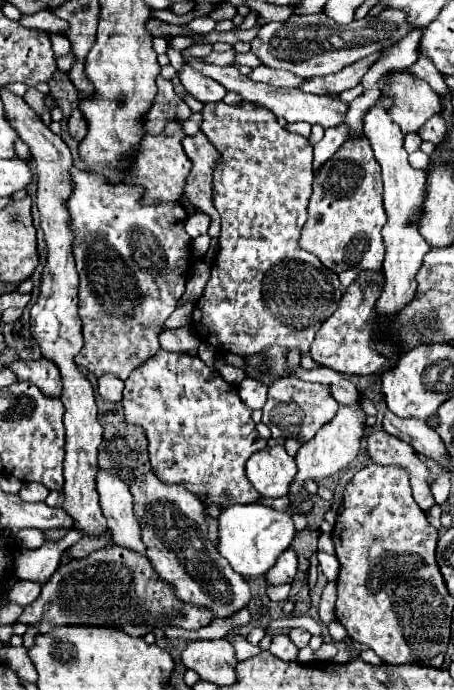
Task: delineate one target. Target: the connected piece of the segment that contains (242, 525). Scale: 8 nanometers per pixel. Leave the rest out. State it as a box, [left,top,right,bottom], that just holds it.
[219,497,315,577]

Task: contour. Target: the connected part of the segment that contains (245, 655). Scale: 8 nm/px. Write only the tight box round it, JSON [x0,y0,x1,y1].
[229,631,261,661]

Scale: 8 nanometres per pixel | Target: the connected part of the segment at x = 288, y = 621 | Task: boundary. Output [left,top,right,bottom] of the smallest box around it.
[267,616,321,635]

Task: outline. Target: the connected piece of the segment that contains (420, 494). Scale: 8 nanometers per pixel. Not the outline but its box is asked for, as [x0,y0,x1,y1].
[367,431,435,511]

